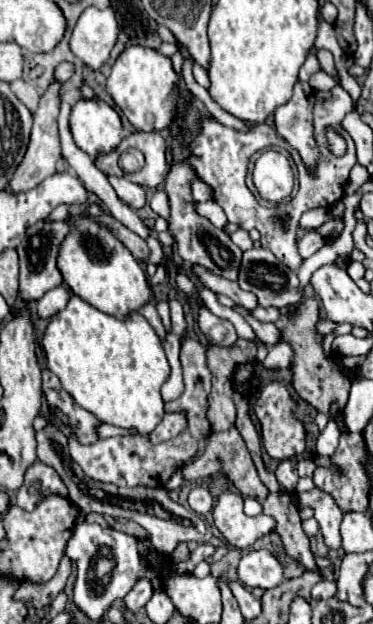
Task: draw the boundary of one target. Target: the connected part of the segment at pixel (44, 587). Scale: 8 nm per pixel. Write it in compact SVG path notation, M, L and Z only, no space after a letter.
M64 555L60 565L58 565L58 571L56 575L48 581L48 583L32 583L32 581L24 581L20 585L20 589L16 591L16 599L22 599L22 601L30 601L34 607L44 607L44 605L50 605L56 595L64 589L66 585L66 579L70 575L70 559Z

